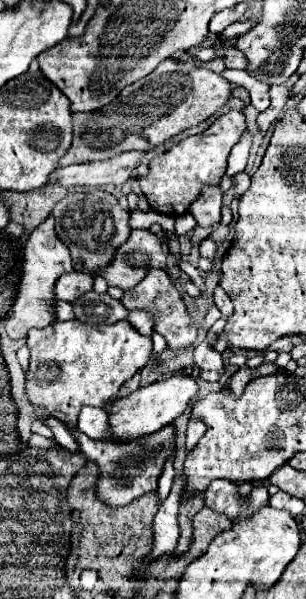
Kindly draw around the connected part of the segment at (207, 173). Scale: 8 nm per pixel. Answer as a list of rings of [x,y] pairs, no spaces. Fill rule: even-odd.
[[[229,110],[227,114],[219,116],[205,132],[189,136],[173,144],[167,152],[155,154],[149,162],[151,170],[147,176],[141,178],[141,192],[145,194],[149,206],[155,212],[165,216],[181,216],[189,210],[189,204],[199,194],[203,182],[205,184],[219,184],[221,176],[227,170],[227,158],[233,144],[239,142],[241,132],[245,128],[245,116],[239,110]]]

